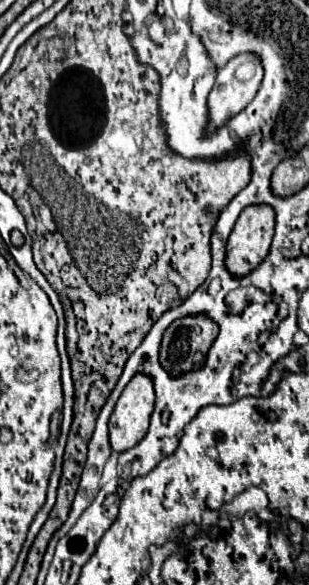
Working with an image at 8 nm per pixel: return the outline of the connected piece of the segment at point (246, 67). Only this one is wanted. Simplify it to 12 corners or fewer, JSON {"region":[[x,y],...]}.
{"region":[[258,57],[230,59],[208,95],[214,133],[254,99],[262,81]]}

